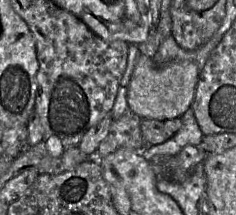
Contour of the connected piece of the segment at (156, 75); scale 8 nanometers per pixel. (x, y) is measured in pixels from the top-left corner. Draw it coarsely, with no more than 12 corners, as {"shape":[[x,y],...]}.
{"shape":[[140,54],[127,86],[141,119],[180,118],[192,106],[193,61]]}

